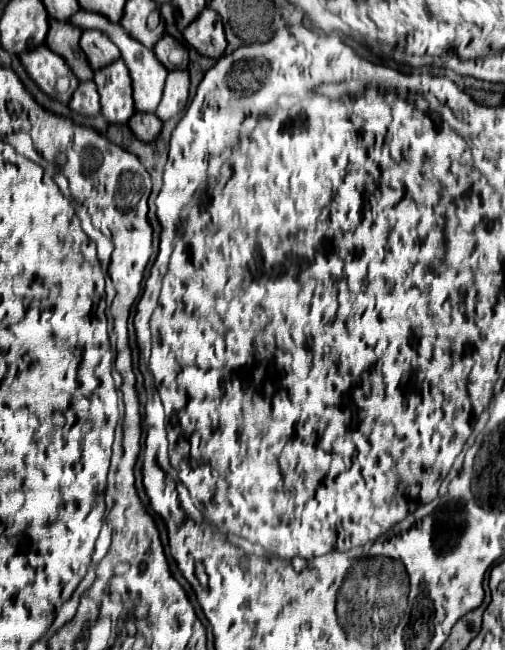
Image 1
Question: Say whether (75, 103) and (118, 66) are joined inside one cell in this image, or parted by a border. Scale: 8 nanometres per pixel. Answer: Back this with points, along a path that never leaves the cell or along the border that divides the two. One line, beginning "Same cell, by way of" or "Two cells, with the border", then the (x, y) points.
Two cells, with the border (93, 80), (94, 83), (96, 83), (97, 85), (98, 93), (101, 97), (101, 114)

